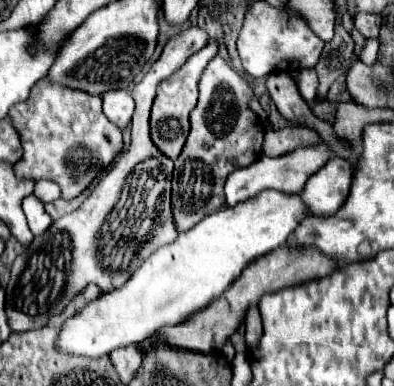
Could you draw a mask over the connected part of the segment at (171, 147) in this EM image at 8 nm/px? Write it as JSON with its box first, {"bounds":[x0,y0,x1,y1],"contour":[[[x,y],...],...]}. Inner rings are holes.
{"bounds":[151,40,219,160],"contour":[[[209,40],[207,46],[203,46],[199,52],[195,52],[189,58],[189,62],[185,62],[175,74],[171,74],[171,78],[167,78],[159,84],[159,90],[157,90],[153,108],[151,108],[151,140],[155,142],[155,148],[161,154],[167,154],[167,158],[171,158],[171,160],[175,160],[183,150],[183,144],[189,134],[189,114],[197,104],[197,82],[199,82],[205,66],[209,64],[209,60],[217,54],[217,50],[219,50],[219,42]]]}

